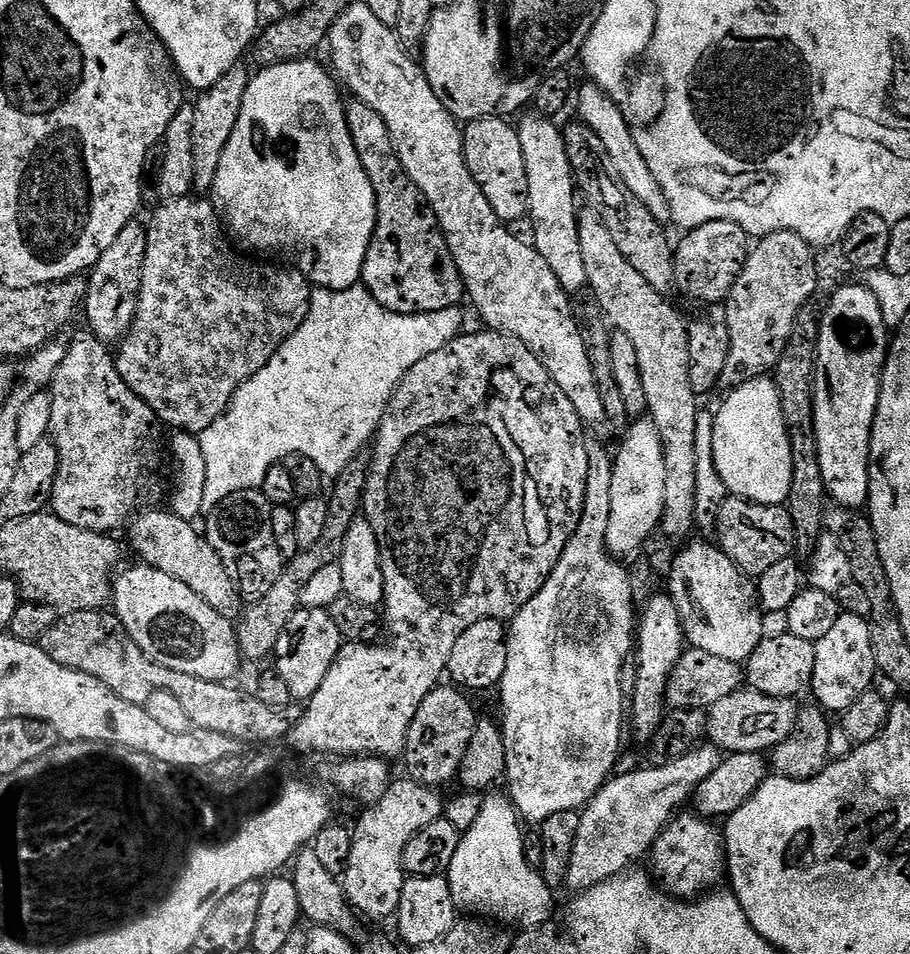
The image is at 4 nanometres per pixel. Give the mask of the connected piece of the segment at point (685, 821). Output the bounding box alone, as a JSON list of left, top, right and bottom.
[650,815,726,898]

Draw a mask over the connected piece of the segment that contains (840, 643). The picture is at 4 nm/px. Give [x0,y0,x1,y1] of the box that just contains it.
[811,611,878,694]

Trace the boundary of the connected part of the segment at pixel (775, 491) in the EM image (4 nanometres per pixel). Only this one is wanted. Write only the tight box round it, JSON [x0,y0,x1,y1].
[714,379,792,505]

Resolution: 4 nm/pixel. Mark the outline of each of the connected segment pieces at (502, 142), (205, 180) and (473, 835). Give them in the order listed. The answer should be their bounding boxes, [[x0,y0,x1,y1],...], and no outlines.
[[463,116,528,222],[192,67,250,193],[446,791,553,930]]

